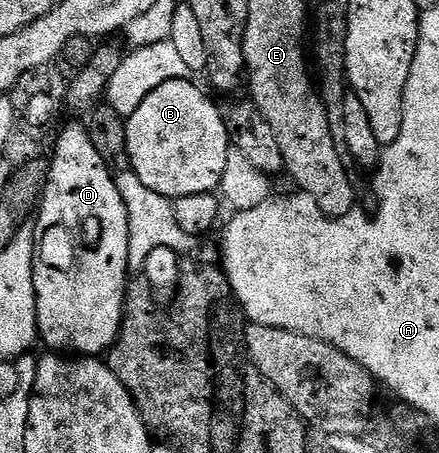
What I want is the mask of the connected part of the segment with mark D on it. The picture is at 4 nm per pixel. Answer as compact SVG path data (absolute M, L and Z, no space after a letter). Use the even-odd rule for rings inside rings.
M83 125L68 126L59 131L60 139L56 142L56 151L48 162L48 183L40 195L38 213L34 218L34 257L32 259L32 279L36 293L36 328L41 343L48 345L52 352L67 352L72 356L100 356L112 349L116 338L120 335L120 326L123 324L126 311L124 311L124 289L128 286L130 271L128 268L128 241L130 228L128 227L128 209L116 187L114 174L108 169L106 163L90 142L90 136Z

